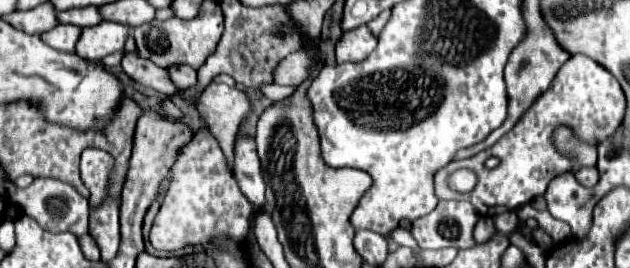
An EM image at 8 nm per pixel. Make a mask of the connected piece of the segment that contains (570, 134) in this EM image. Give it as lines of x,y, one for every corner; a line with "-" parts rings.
558,125
554,129
552,139
554,139
554,147
557,148
560,155
574,161
572,171
596,165
596,145
580,139
570,125

